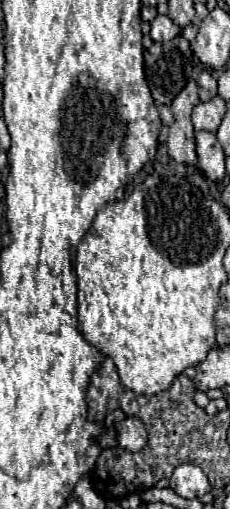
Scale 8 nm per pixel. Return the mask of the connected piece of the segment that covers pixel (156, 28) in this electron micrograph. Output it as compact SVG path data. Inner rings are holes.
M156 16L152 22L150 36L154 42L168 42L168 40L180 36L180 32L182 30L178 28L178 24L174 24L168 16Z

